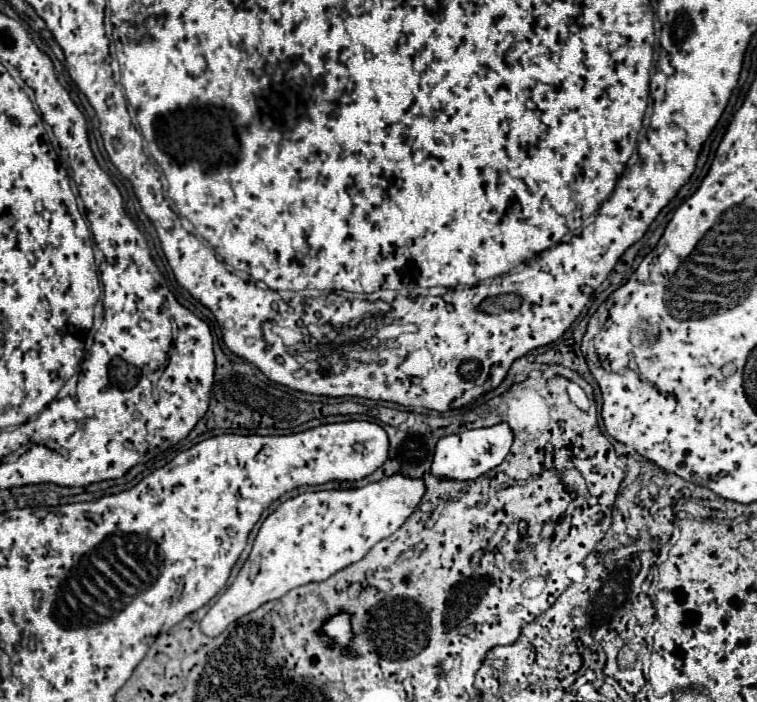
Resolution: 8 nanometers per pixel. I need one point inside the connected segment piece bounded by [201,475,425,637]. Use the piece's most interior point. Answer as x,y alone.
308,538

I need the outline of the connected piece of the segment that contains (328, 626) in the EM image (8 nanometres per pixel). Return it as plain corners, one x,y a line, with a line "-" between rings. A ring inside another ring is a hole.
339,613
335,617
331,617
325,625
323,625
323,633
327,633
335,645
339,645
345,653
351,645
351,617
347,613

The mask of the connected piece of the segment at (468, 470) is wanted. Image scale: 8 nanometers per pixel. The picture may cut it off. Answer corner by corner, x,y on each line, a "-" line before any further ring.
499,423
493,427
483,427
483,429
471,429
463,431
457,435
441,437
435,447
435,457
431,465
431,473
439,479
457,479
457,481
471,481
483,475
485,471
495,469
505,455
509,453
513,443
513,433
507,423

